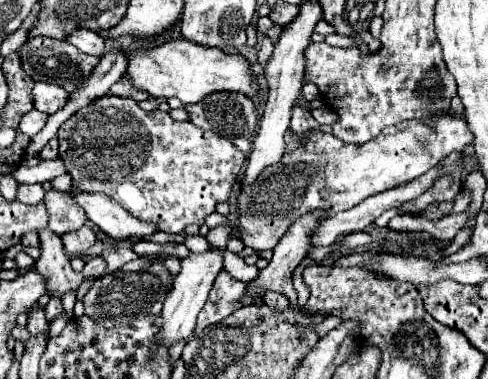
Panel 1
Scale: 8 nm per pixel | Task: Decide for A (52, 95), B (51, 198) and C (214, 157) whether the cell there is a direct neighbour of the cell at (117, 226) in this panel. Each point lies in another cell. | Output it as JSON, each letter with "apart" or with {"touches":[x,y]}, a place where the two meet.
{"A":"apart","B":{"touches":[80,207]},"C":{"touches":[118,204]}}

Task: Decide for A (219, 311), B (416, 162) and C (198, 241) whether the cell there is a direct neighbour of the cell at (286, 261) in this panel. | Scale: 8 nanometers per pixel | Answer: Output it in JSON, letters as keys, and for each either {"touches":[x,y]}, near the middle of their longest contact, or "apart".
{"A":{"touches":[243,294]},"B":{"touches":[300,217]},"C":"apart"}

